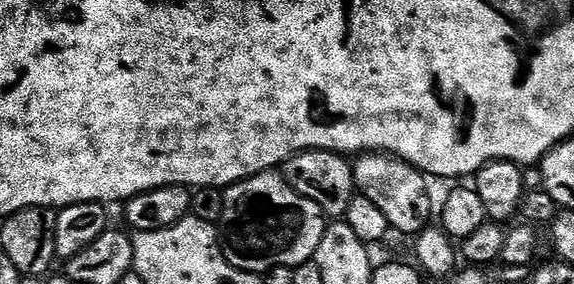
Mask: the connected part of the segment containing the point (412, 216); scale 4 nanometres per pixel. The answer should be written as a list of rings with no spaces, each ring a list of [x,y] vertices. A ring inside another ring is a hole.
[[[371,152],[357,155],[353,163],[354,188],[361,197],[372,200],[384,217],[388,219],[391,231],[417,236],[421,230],[431,225],[430,213],[435,213],[436,202],[430,199],[430,186],[427,175],[394,155],[385,152]]]

